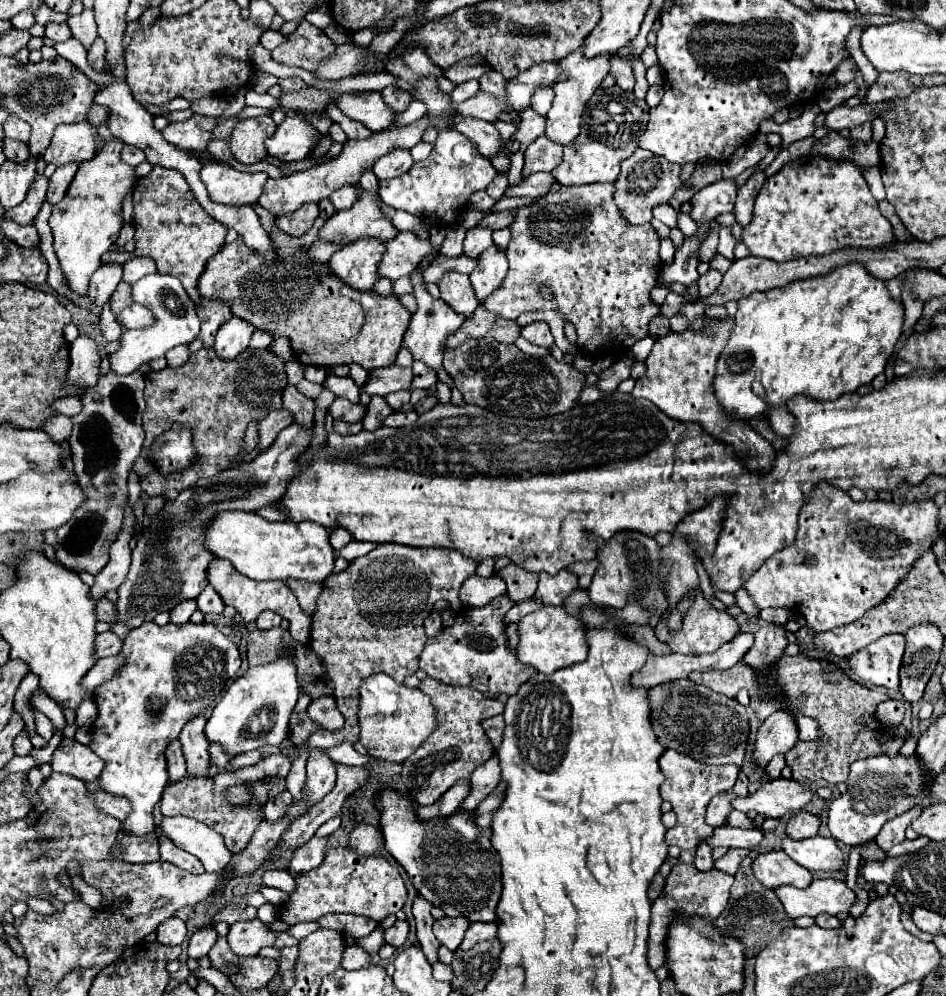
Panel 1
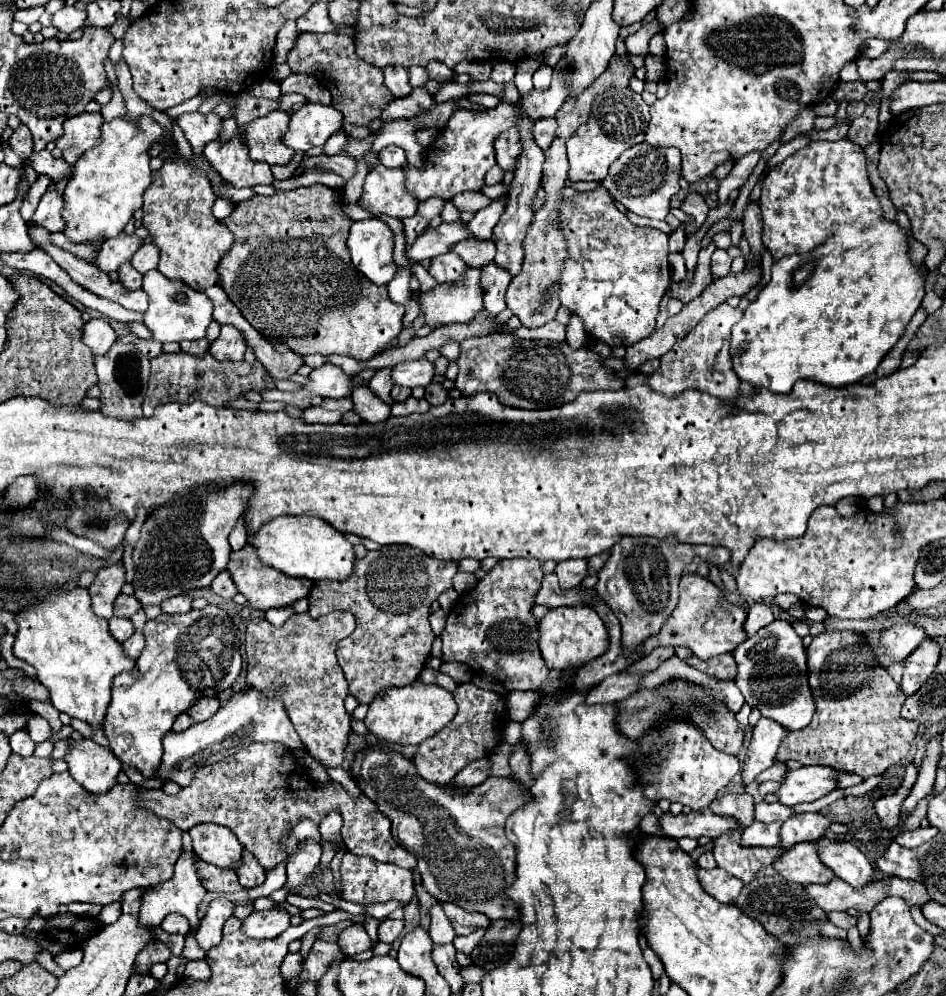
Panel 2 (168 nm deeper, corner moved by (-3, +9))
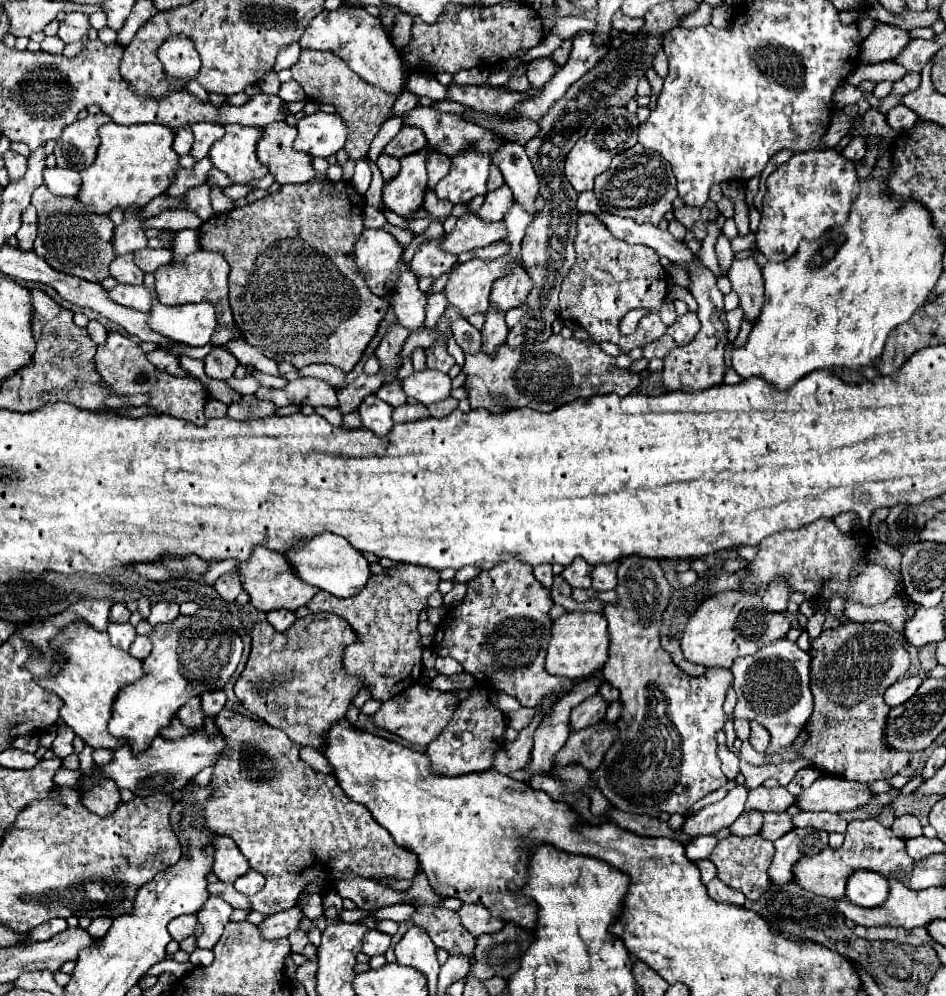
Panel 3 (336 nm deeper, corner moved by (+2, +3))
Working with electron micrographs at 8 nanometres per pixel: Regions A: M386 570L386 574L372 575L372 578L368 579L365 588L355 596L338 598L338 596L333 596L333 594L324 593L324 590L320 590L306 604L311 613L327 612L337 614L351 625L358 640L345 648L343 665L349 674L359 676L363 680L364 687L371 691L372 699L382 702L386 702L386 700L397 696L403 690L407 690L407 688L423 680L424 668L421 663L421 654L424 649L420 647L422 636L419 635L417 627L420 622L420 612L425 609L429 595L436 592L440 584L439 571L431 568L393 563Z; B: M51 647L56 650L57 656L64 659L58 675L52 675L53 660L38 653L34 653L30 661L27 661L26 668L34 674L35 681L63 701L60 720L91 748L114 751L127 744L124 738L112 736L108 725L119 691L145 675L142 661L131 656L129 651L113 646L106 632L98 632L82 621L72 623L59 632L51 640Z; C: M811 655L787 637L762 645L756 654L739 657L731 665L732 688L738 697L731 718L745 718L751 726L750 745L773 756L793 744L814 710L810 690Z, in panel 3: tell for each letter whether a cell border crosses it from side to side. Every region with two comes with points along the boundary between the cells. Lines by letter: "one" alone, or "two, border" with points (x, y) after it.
A: one
B: one
C: two, border (749, 721), (753, 719), (760, 723), (769, 734), (769, 743), (761, 750)

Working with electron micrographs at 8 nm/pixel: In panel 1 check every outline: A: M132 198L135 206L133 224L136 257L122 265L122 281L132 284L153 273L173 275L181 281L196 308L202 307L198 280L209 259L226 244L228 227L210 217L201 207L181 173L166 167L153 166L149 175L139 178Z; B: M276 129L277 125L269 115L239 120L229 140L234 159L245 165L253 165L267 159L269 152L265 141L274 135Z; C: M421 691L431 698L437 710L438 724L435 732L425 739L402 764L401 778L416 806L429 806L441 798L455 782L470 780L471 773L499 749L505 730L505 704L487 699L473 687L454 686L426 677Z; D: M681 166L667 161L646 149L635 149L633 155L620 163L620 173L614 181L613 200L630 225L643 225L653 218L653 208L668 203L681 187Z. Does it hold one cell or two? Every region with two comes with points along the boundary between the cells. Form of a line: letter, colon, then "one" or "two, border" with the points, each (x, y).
A: two, border (136, 256), (148, 256), (154, 263), (156, 272)
B: one
C: two, border (503, 714), (500, 713), (489, 717), (482, 724), (495, 750)
D: one

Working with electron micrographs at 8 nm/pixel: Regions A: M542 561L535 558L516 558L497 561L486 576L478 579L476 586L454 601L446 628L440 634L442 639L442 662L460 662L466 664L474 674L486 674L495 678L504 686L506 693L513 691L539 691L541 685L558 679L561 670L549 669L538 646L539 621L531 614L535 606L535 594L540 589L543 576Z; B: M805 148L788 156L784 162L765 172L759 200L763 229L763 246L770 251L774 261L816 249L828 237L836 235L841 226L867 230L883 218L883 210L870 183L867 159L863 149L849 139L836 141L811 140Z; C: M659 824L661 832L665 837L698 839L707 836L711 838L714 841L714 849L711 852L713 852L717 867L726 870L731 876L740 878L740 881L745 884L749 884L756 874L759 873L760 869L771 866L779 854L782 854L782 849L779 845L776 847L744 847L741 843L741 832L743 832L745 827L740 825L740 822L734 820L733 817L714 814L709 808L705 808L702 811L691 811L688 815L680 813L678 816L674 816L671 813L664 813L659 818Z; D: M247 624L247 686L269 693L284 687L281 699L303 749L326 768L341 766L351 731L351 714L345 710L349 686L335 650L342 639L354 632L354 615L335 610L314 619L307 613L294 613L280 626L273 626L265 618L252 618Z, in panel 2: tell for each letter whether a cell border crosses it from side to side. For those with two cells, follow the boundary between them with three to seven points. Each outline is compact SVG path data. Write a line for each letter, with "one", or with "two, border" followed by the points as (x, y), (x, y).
A: one
B: one
C: two, border (740, 833), (737, 830), (733, 830), (729, 833), (721, 834), (714, 841)
D: one

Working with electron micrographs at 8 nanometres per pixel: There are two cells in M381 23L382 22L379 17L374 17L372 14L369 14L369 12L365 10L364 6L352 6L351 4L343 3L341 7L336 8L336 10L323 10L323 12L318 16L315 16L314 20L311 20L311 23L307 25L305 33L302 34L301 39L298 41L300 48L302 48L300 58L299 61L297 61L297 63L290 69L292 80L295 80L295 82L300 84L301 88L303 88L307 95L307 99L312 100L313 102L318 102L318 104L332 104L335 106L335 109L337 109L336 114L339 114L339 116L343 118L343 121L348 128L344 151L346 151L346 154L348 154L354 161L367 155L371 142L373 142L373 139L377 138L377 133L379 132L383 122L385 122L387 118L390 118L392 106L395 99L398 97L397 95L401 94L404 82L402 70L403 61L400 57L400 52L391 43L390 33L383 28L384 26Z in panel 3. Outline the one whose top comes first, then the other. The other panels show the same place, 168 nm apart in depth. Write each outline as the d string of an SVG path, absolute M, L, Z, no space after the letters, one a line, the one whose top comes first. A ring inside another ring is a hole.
M343 3L336 10L323 10L307 25L298 41L300 48L334 52L362 80L392 95L400 95L404 82L400 52L391 43L390 33L379 17L374 17L364 6Z
M302 49L299 61L290 69L292 80L298 82L307 99L318 104L332 104L348 128L344 151L354 161L367 155L373 139L377 138L383 122L390 118L390 112L397 95L384 92L365 82L334 52Z

